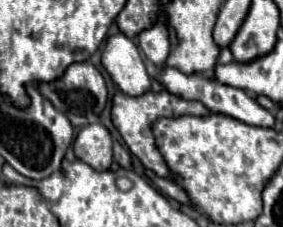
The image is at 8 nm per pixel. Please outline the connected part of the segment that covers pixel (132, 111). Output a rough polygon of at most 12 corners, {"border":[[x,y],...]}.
{"border":[[165,90],[113,96],[111,120],[131,154],[175,180],[153,144],[157,118],[203,116],[197,100]]}

